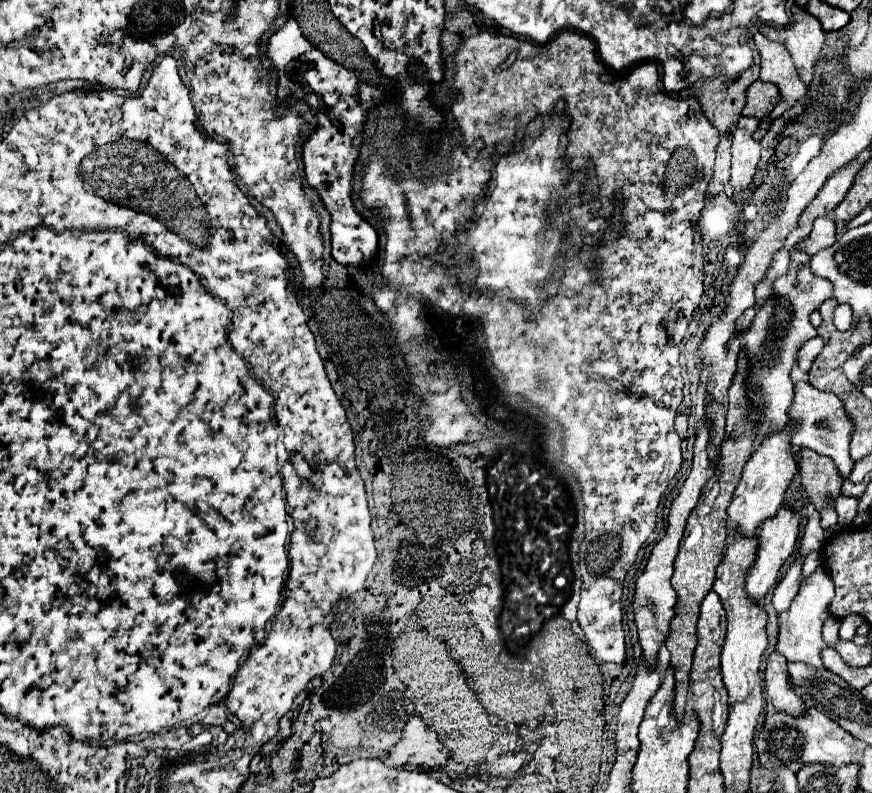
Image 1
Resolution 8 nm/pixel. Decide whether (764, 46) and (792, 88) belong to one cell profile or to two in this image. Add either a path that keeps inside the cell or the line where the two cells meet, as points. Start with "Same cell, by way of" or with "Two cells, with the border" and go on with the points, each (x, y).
Same cell, by way of (779, 66)

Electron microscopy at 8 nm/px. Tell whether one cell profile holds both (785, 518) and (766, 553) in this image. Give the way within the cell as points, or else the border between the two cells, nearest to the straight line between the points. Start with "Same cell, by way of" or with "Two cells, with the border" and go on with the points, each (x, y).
Same cell, by way of (781, 537)

